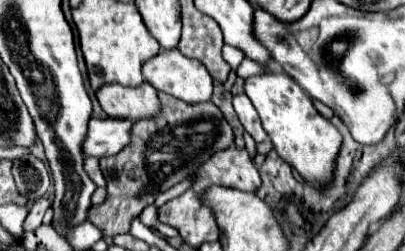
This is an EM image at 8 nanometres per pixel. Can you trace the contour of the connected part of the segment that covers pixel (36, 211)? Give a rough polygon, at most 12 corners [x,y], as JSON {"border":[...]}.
{"border":[[48,199],[32,205],[24,219],[24,231],[34,231],[42,225]]}

